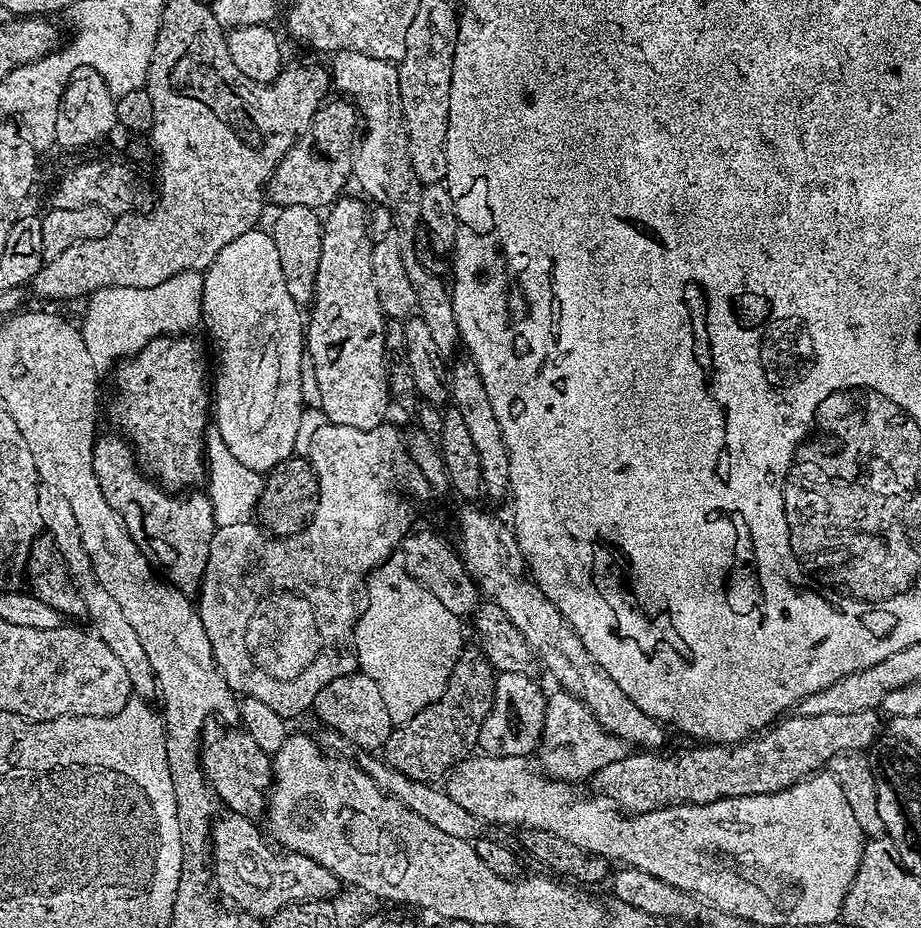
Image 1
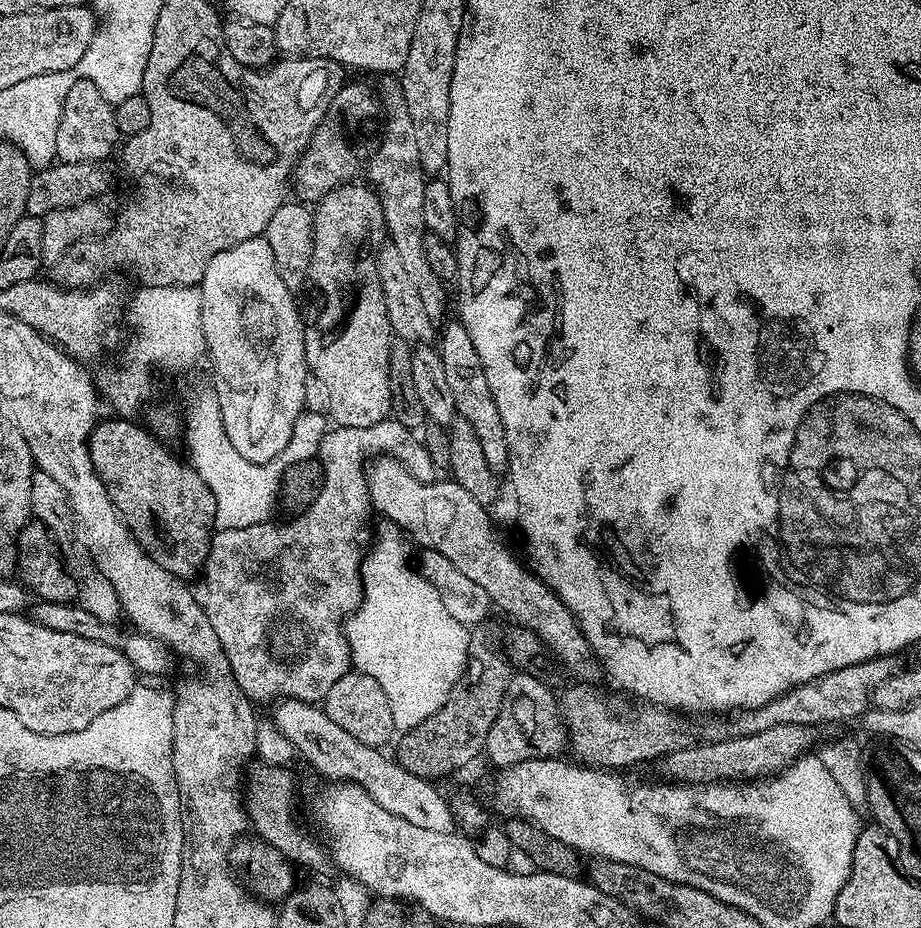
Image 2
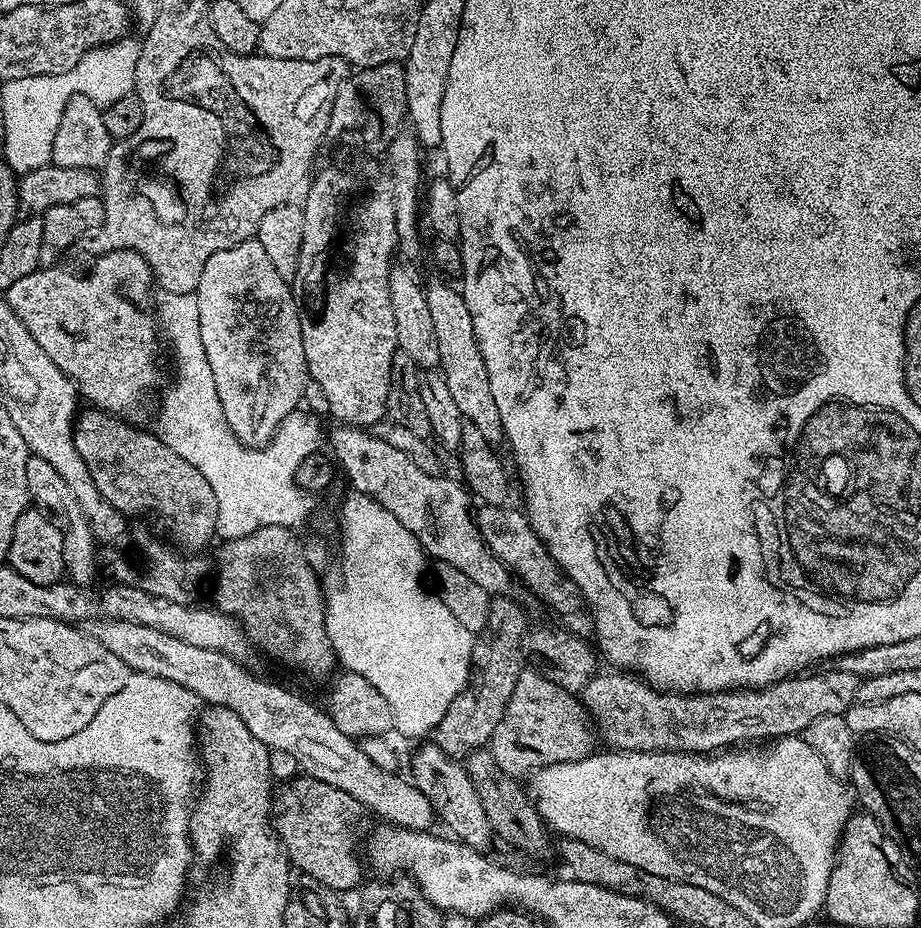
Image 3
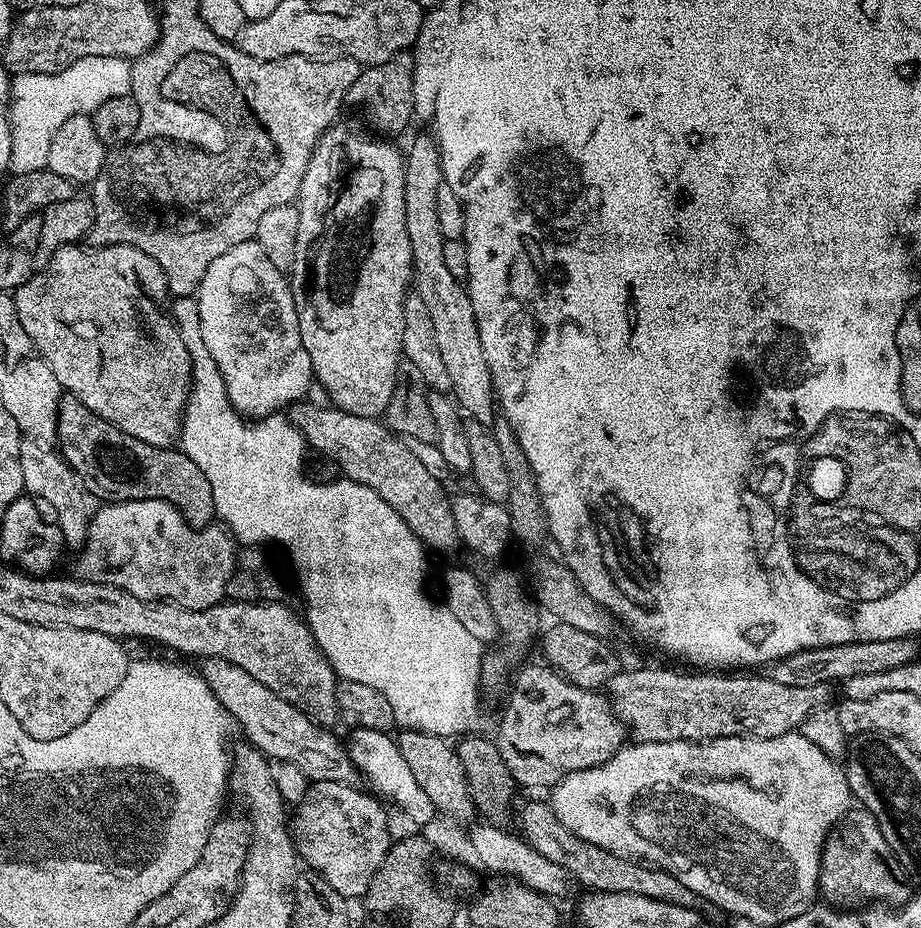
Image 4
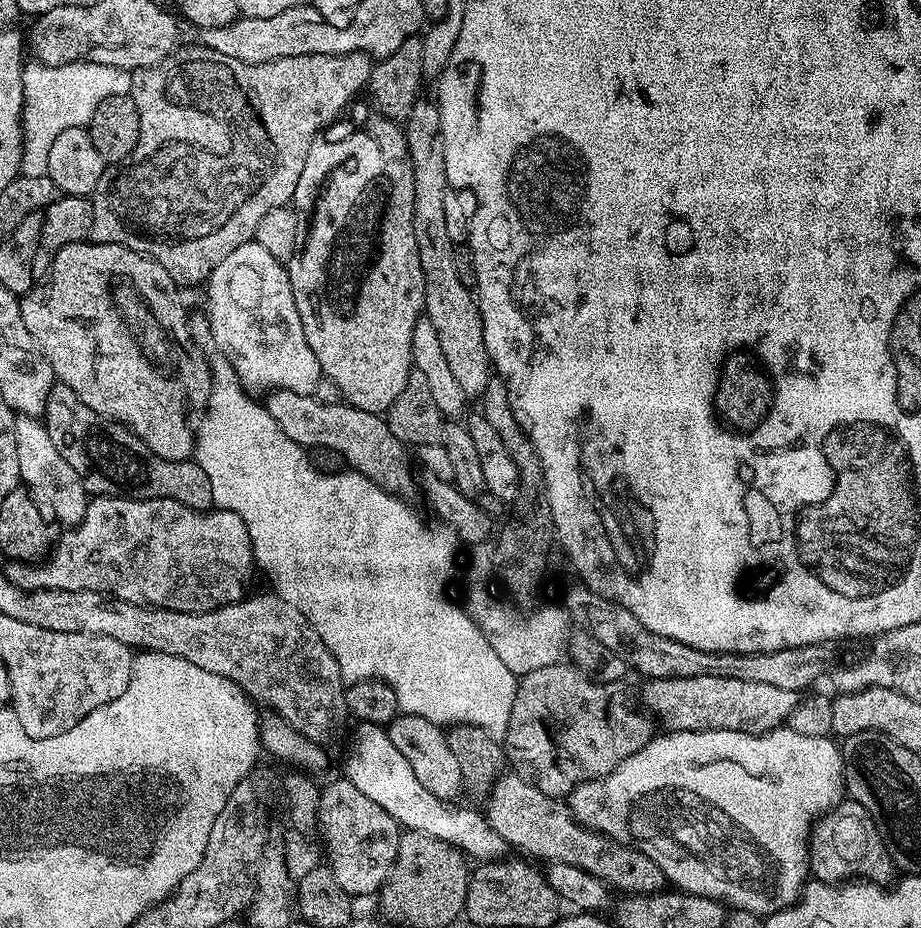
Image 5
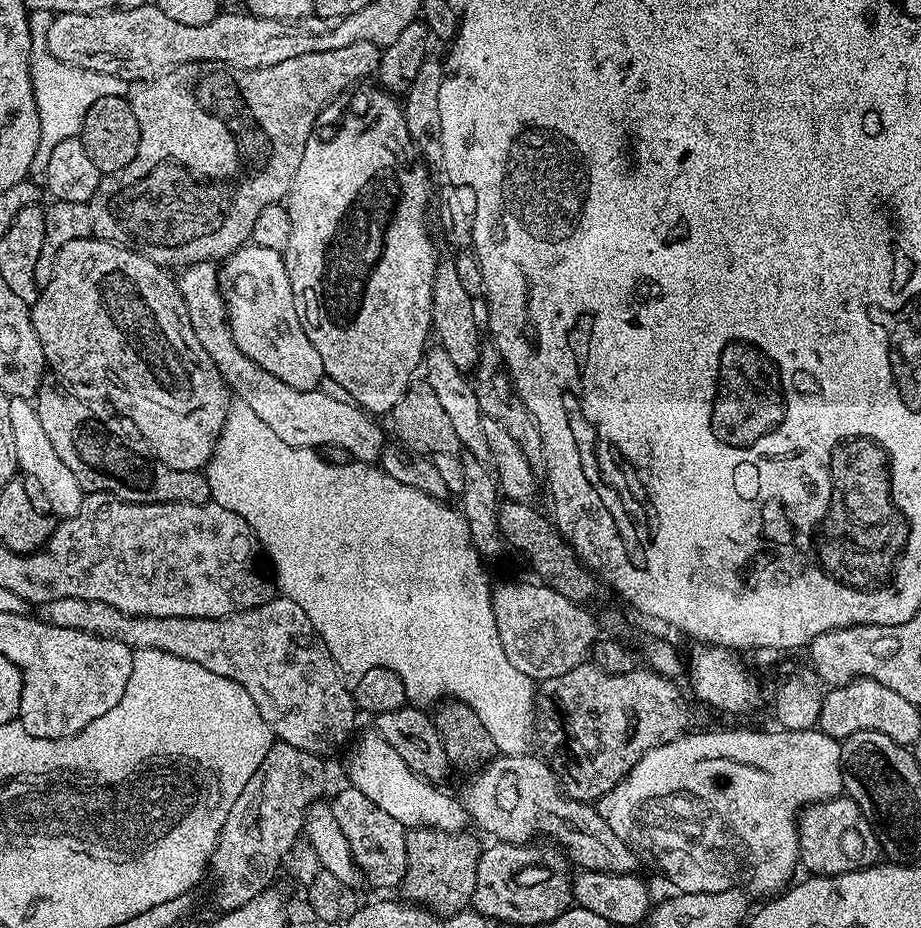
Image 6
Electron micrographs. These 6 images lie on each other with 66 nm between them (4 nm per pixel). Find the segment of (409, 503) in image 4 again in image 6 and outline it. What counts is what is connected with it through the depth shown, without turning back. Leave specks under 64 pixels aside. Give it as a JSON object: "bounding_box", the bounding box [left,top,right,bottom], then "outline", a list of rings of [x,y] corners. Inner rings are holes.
{"bounding_box":[179,262,386,464],"outline":[[[200,262],[183,269],[179,273],[180,293],[186,302],[186,310],[190,314],[190,326],[194,326],[194,334],[198,342],[202,342],[202,350],[214,358],[225,384],[234,393],[241,404],[250,406],[286,446],[295,448],[320,449],[324,444],[342,446],[350,450],[353,461],[361,464],[376,464],[380,459],[380,451],[386,444],[384,432],[375,424],[373,417],[355,404],[341,403],[326,398],[319,392],[294,390],[294,386],[286,386],[282,378],[274,378],[262,366],[250,362],[242,350],[238,350],[238,342],[234,342],[234,334],[228,325],[228,311],[224,295],[220,289],[220,273],[213,262]]]}

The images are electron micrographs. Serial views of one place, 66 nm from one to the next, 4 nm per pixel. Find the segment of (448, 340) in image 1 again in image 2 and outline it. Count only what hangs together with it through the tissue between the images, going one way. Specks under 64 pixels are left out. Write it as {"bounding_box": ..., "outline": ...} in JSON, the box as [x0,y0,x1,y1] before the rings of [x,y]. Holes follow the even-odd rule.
{"bounding_box":[367,74,448,322],"outline":[[[388,74],[381,80],[384,81],[378,85],[379,107],[382,109],[383,118],[385,116],[388,121],[384,124],[384,137],[381,138],[380,145],[368,164],[367,179],[374,185],[380,198],[387,239],[398,250],[398,258],[402,258],[410,279],[414,281],[426,314],[433,322],[440,322],[445,319],[443,316],[448,308],[448,296],[444,293],[445,281],[439,280],[434,270],[430,270],[430,262],[426,262],[426,229],[422,218],[422,194],[426,173],[418,158],[418,138],[414,138],[414,122],[410,122],[410,110],[406,110],[406,98],[399,79]]]}

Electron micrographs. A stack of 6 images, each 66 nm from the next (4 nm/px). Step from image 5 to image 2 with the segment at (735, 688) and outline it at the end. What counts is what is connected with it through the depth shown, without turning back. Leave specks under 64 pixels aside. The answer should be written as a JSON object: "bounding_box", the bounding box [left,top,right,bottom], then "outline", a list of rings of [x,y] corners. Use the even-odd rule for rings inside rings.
{"bounding_box":[558,659,894,770],"outline":[[[889,659],[867,660],[861,664],[848,666],[842,670],[836,670],[826,674],[817,680],[811,680],[805,684],[799,684],[792,688],[784,696],[776,696],[766,706],[758,706],[751,710],[740,710],[735,713],[733,720],[724,721],[724,718],[693,718],[679,710],[661,708],[654,704],[641,703],[640,708],[633,710],[629,716],[623,716],[610,701],[604,696],[599,696],[595,687],[587,686],[579,682],[573,683],[573,688],[568,688],[559,697],[558,703],[561,709],[566,710],[566,727],[568,729],[568,744],[577,761],[585,766],[594,768],[607,768],[609,770],[625,770],[632,768],[635,764],[644,764],[647,760],[653,762],[668,756],[678,750],[693,748],[701,742],[713,740],[727,740],[734,736],[749,736],[759,734],[762,730],[770,730],[770,726],[821,726],[820,724],[844,724],[847,720],[859,721],[864,713],[869,711],[872,703],[872,695],[880,687],[892,679],[894,669]]]}

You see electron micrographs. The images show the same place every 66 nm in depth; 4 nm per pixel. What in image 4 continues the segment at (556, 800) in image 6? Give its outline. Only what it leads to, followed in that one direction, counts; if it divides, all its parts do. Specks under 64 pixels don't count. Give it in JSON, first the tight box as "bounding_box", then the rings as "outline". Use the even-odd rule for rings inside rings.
{"bounding_box":[519,800,698,908],"outline":[[[532,800],[520,808],[519,835],[542,858],[550,858],[562,865],[573,881],[585,884],[585,889],[594,892],[621,892],[622,894],[642,894],[646,898],[658,898],[662,902],[674,902],[678,906],[696,908],[698,897],[689,888],[682,886],[678,878],[671,876],[669,872],[661,872],[659,868],[627,856],[619,856],[610,850],[604,850],[602,846],[596,846],[594,842],[586,842],[578,838],[578,834],[570,834],[566,826],[554,814],[551,803],[540,800]]]}

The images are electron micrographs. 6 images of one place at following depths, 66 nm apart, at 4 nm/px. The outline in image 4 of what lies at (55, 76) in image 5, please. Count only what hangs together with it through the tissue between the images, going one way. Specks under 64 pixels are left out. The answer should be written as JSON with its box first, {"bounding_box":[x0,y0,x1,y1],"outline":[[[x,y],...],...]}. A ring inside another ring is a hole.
{"bounding_box":[8,56,132,176],"outline":[[[91,56],[75,60],[61,72],[21,72],[11,77],[12,89],[8,95],[8,117],[10,118],[10,162],[8,167],[12,176],[34,174],[34,170],[48,167],[50,142],[54,138],[58,126],[62,126],[62,122],[66,122],[66,118],[91,114],[96,111],[98,106],[102,106],[102,102],[110,102],[110,98],[118,98],[131,93],[132,84],[120,84],[120,88],[112,88],[112,92],[108,92],[108,88],[104,88],[104,84],[96,84],[96,72],[100,72],[100,68],[96,68],[96,64],[100,64],[102,59],[102,56]]]}

